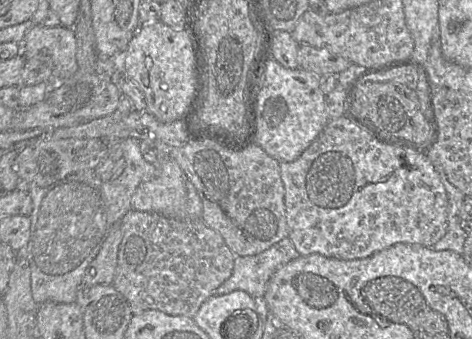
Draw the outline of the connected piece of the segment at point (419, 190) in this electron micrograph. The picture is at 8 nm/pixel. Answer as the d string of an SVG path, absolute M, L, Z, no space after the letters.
M346 114L336 119L330 119L322 132L298 159L292 162L280 162L280 176L285 188L288 237L300 256L320 254L340 260L363 259L398 243L432 247L446 234L448 227L448 196L439 173L430 159L398 143L387 143L378 140L367 130L350 120Z

